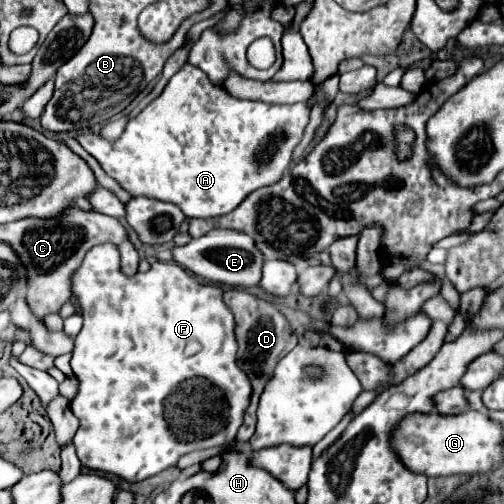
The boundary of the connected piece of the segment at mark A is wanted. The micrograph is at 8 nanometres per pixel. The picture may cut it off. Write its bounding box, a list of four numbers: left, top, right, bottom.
[79,62,309,218]

